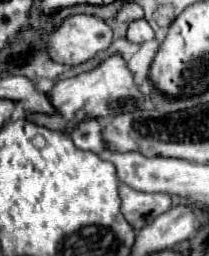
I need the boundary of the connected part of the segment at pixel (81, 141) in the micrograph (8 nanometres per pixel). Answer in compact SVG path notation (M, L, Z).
M88 119L84 123L80 123L74 133L70 135L74 145L78 149L84 149L84 151L94 151L94 153L100 153L104 151L104 141L102 141L102 135L100 135L102 127L100 127L100 121L96 119Z

